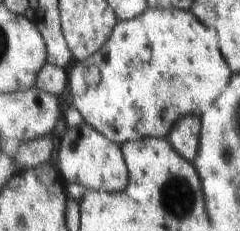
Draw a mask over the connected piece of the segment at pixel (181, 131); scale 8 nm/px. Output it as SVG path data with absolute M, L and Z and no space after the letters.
M185 115L174 123L167 138L177 154L191 162L196 157L199 145L198 133L200 133L199 116Z

